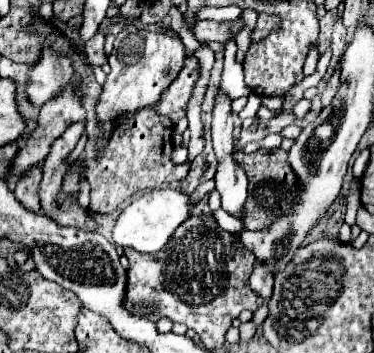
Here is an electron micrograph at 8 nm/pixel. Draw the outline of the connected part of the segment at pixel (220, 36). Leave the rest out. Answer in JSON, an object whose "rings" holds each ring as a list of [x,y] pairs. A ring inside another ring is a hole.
{"rings":[[[197,20],[191,26],[191,32],[195,34],[195,38],[199,42],[221,42],[225,44],[227,38],[233,34],[237,34],[243,28],[243,20],[231,20],[231,22],[215,22],[215,20]]]}

